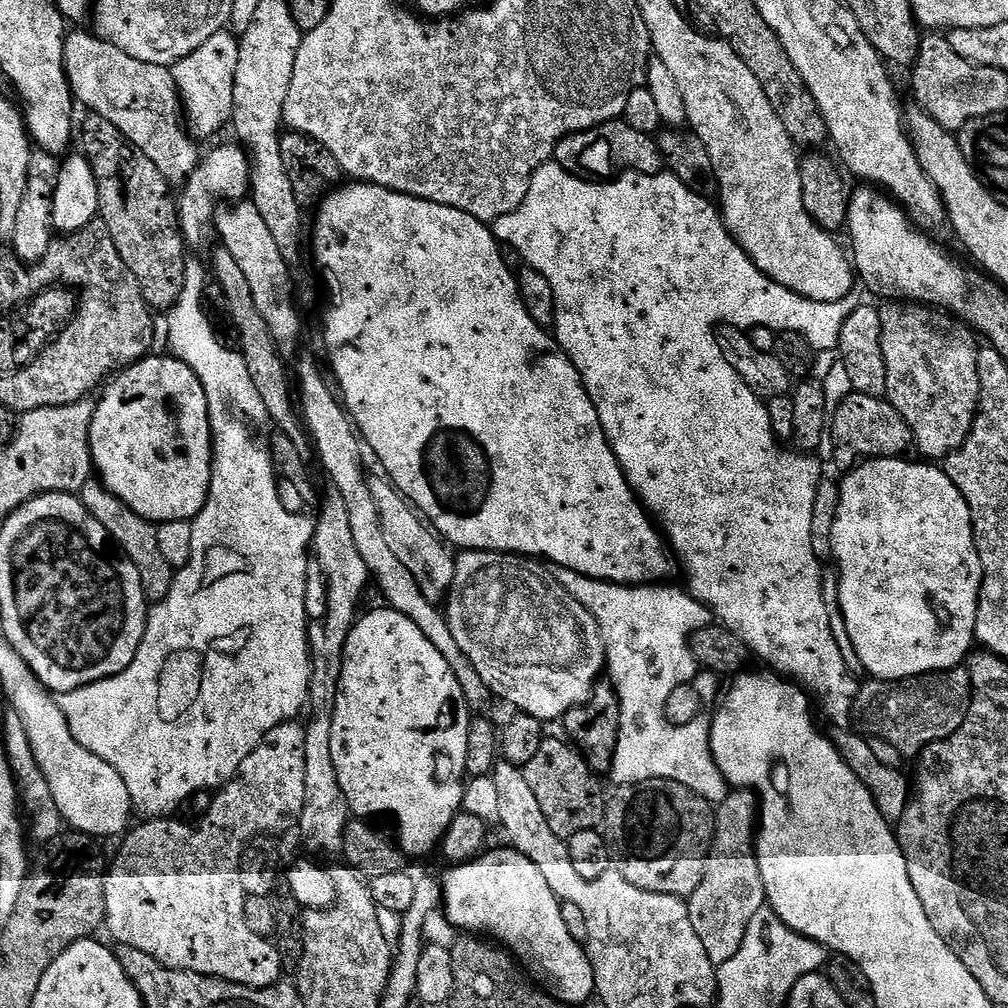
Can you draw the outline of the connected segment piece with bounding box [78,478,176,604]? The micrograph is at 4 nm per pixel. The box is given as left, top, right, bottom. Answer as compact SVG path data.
M96 478L87 480L80 489L79 498L86 506L87 512L94 514L98 522L112 536L112 541L128 559L134 562L138 568L139 576L142 578L142 588L145 599L149 603L156 603L166 598L170 592L175 569L173 569L158 545L157 527L151 521L135 514L124 502L109 491L103 483Z

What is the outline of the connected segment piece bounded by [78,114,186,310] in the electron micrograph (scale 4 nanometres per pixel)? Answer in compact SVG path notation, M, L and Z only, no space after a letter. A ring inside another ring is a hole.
M85 115L84 125L78 128L78 144L82 155L93 166L97 179L99 219L110 230L122 262L138 278L144 300L149 309L167 310L176 303L184 289L184 250L186 243L177 218L177 201L168 193L169 177L162 175L158 166L146 158L106 118Z

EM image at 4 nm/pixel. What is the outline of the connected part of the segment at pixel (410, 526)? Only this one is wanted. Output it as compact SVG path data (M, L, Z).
M387 478L369 479L370 494L374 494L374 506L378 506L378 518L382 526L382 538L386 538L390 551L398 557L398 562L414 574L422 594L431 604L439 605L452 588L455 574L456 556L449 545L425 521L419 512L401 496L396 485Z

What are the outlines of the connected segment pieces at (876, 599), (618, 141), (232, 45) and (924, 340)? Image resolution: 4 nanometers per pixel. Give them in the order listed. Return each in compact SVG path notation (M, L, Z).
M873 458L871 460L865 460L859 466L851 469L851 471L845 475L848 477L839 485L840 501L838 502L837 518L834 519L831 559L840 567L840 612L844 615L844 628L848 631L848 640L852 643L852 648L856 651L856 656L860 659L861 666L869 672L867 674L869 677L877 680L908 680L912 676L930 676L934 672L945 672L947 668L961 667L961 665L969 659L976 639L976 615L978 614L978 606L980 605L980 583L984 575L982 574L982 562L978 558L978 550L976 549L970 506L966 506L966 498L962 498L958 486L954 486L954 482L950 482L950 478L945 474L943 467L937 466L932 462L920 463L924 464L915 464L912 458Z
M623 118L607 120L597 128L587 128L585 132L575 132L562 138L556 144L554 160L572 176L593 182L608 182L626 172L657 176L666 168L659 143L653 137L642 134L642 130L634 130L634 126L627 124Z
M231 31L213 34L194 54L171 65L170 71L180 91L182 116L189 136L203 142L229 127L234 110L234 70L238 70L239 39Z
M888 302L880 308L880 317L882 318L882 354L886 358L886 390L888 395L886 397L889 404L894 406L894 410L898 410L898 414L902 414L902 418L910 426L912 431L912 438L915 447L920 448L921 457L927 458L932 462L940 462L945 458L957 452L959 448L966 442L966 438L970 434L970 430L976 421L976 411L980 405L980 383L978 382L978 354L980 348L976 340L978 336L973 329L969 328L967 324L961 322L957 317L943 311L937 310L931 306L917 304L915 302Z

